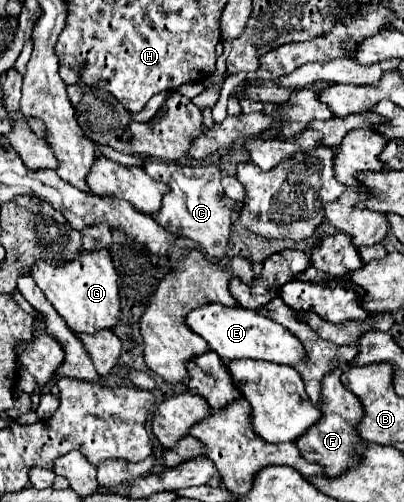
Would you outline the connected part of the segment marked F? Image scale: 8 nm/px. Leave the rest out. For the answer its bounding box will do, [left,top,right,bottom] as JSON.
[295,369,363,477]

